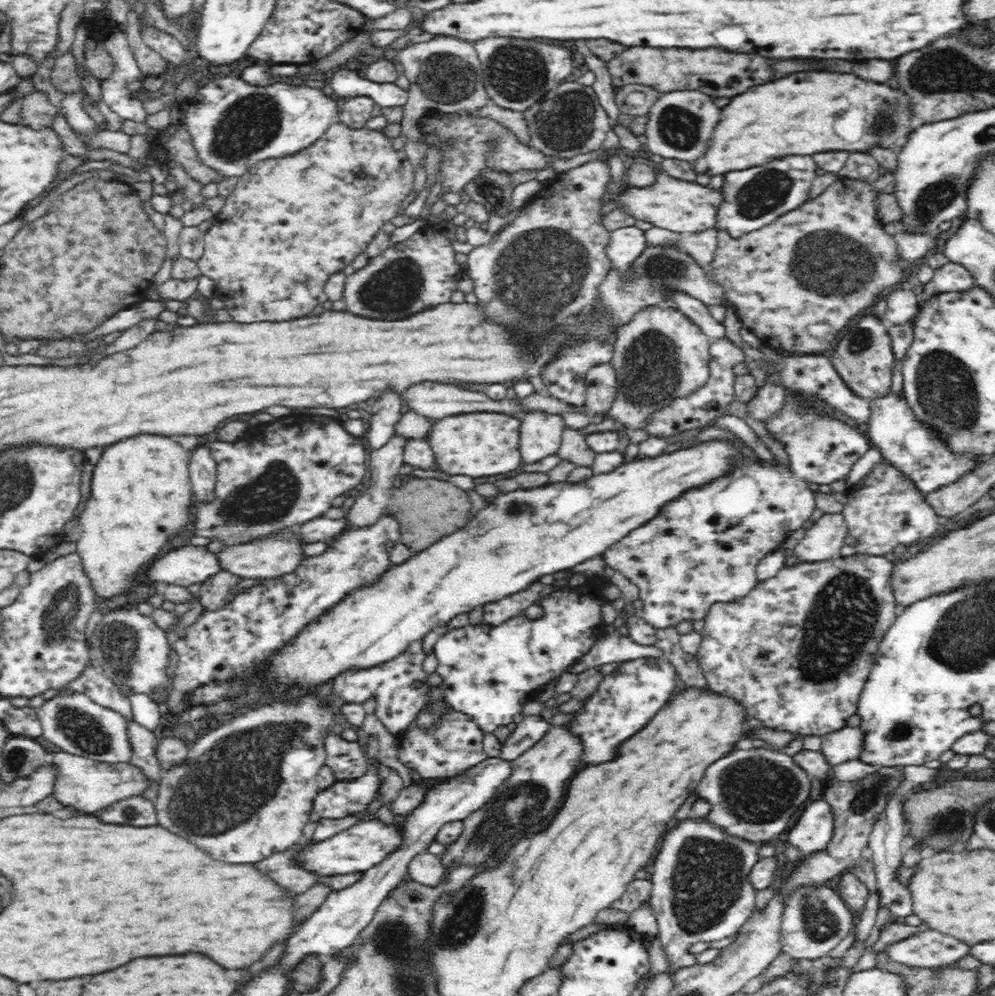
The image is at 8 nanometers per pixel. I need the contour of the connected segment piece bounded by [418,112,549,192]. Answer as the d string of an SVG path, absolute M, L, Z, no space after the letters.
M460 112L452 116L454 122L449 122L449 116L431 113L422 116L418 120L421 125L421 134L428 136L432 133L440 133L440 143L452 137L458 139L458 145L446 146L444 150L444 164L440 166L439 174L442 176L442 190L446 192L462 191L463 186L472 180L486 164L490 167L504 169L513 174L519 170L541 170L548 166L549 157L534 150L530 146L520 144L515 136L500 123L486 118L474 118L467 116L466 112Z

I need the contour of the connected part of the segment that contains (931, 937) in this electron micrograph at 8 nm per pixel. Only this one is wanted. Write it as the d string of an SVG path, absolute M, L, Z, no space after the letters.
M923 925L908 938L890 944L888 955L899 964L912 967L938 968L970 956L971 948L952 936Z

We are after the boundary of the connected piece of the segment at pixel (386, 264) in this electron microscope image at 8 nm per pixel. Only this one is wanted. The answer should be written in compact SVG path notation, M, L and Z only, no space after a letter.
M427 224L412 239L384 250L380 256L369 257L367 266L347 277L346 310L364 318L402 320L428 306L448 302L463 275L456 263L452 240L442 234L438 224Z

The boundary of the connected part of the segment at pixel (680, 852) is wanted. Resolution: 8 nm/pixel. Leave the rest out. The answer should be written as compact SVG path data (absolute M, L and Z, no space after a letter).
M698 817L680 821L674 828L668 828L661 838L648 868L647 878L652 883L648 905L657 920L659 932L656 937L667 959L667 973L673 976L678 968L698 964L696 958L688 954L691 944L714 942L737 934L754 914L758 892L751 883L750 872L759 861L758 850L761 844L732 835L718 824Z

